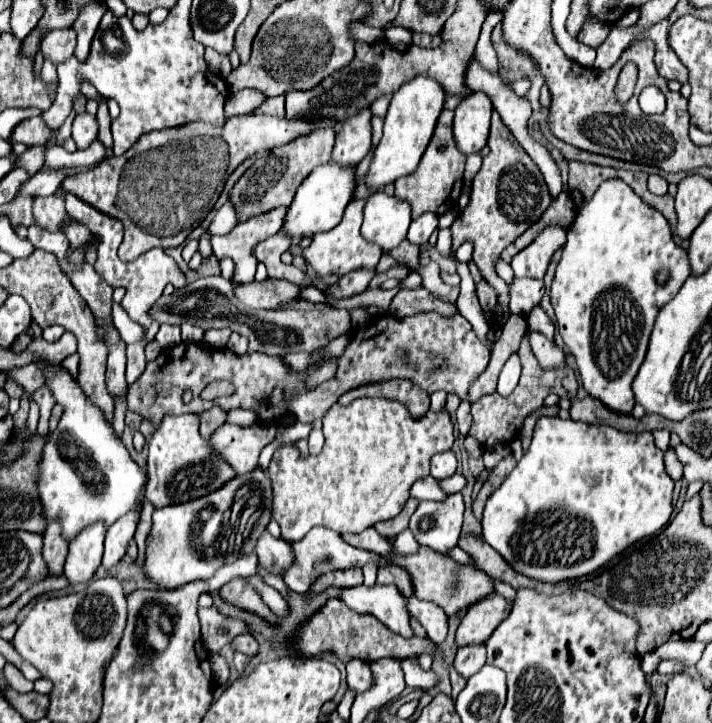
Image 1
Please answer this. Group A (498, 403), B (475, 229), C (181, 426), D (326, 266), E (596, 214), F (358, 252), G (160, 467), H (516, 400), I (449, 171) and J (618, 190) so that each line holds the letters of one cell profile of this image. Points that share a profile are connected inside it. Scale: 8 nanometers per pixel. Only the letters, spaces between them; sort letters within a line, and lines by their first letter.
A H
B
C G
D F
E J
I

